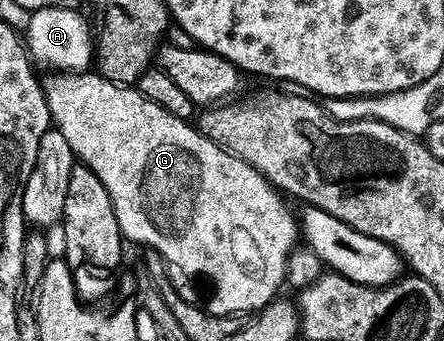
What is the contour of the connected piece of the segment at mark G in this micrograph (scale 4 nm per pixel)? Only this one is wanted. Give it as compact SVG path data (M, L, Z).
M54 74L49 81L45 81L46 100L50 103L50 114L57 131L68 138L68 146L72 146L75 157L85 167L90 168L104 182L108 194L112 198L112 206L116 210L116 218L120 222L120 230L127 241L134 244L147 244L155 248L168 263L174 268L179 268L186 276L203 276L210 280L214 287L214 297L204 304L206 311L214 316L237 316L239 314L257 314L262 309L273 304L278 292L287 283L286 269L290 267L290 255L295 251L294 243L300 240L300 224L290 213L290 208L285 204L283 193L280 192L266 177L262 176L250 163L234 156L219 144L214 144L208 137L203 136L201 131L193 123L176 118L168 114L168 110L160 110L156 102L148 102L142 93L130 86L113 84L97 74Z

